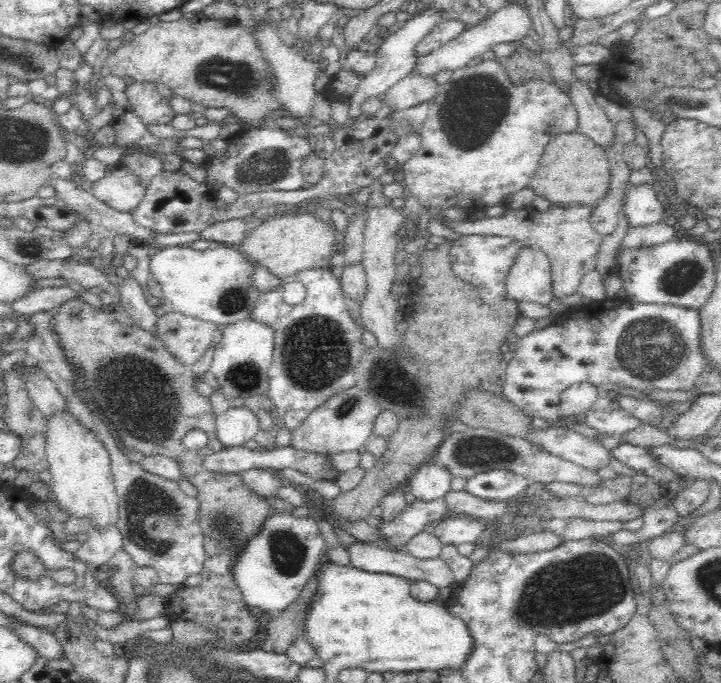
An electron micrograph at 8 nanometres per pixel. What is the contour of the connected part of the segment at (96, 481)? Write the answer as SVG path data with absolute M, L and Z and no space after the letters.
M66 406L64 410L54 410L45 416L45 453L49 462L47 468L51 472L50 489L52 497L59 507L68 511L71 516L94 516L96 526L117 520L117 491L112 474L110 449L103 440L79 420Z

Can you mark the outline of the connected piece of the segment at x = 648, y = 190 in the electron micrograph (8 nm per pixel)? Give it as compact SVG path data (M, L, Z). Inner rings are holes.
M650 182L629 185L622 204L623 213L627 216L630 225L660 221L665 210L662 202L658 200L655 185Z

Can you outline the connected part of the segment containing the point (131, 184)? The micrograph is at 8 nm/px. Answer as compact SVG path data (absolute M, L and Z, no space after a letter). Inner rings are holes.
M120 164L108 166L106 175L92 184L92 194L118 210L128 212L134 208L144 198L149 184L128 169Z

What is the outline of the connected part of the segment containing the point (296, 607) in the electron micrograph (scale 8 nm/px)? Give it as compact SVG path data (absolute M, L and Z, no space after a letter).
M324 548L321 552L314 572L310 575L302 594L284 612L274 615L272 620L268 622L264 632L266 644L260 646L260 649L284 653L294 640L306 634L306 622L308 622L312 604L320 592L320 584L322 584L320 576L324 574L326 566L333 564L328 552L330 552L330 548L328 550Z

